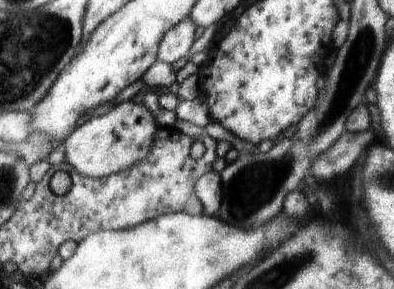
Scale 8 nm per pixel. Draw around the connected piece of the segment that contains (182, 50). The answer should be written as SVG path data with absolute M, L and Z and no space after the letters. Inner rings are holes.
M190 17L178 22L160 40L156 58L160 62L174 64L176 60L187 56L196 40L196 28L196 22Z

